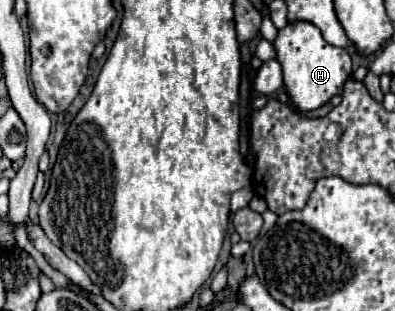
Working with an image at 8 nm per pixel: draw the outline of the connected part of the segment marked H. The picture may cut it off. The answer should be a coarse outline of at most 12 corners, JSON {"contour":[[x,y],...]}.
{"contour":[[309,21],[273,41],[285,89],[311,111],[343,91],[347,49]]}

